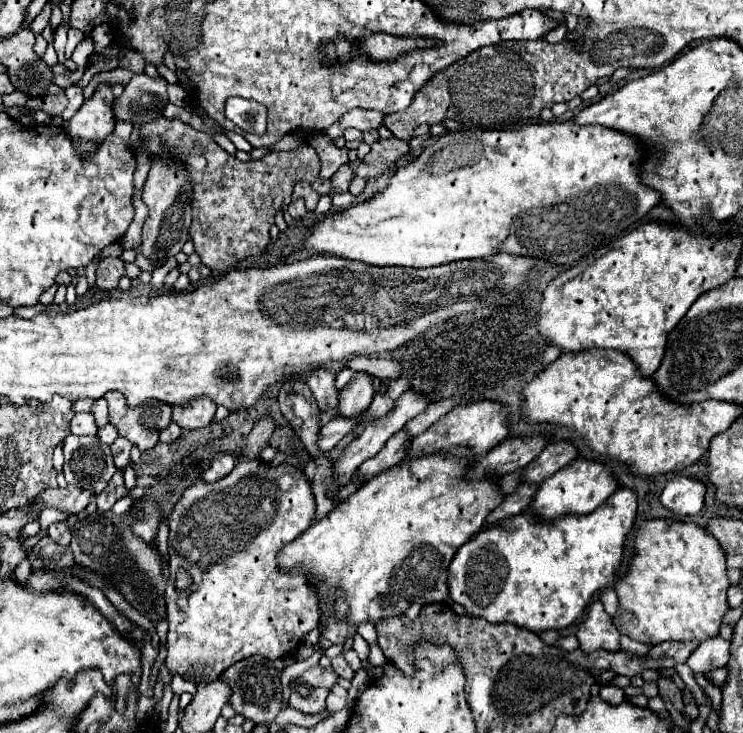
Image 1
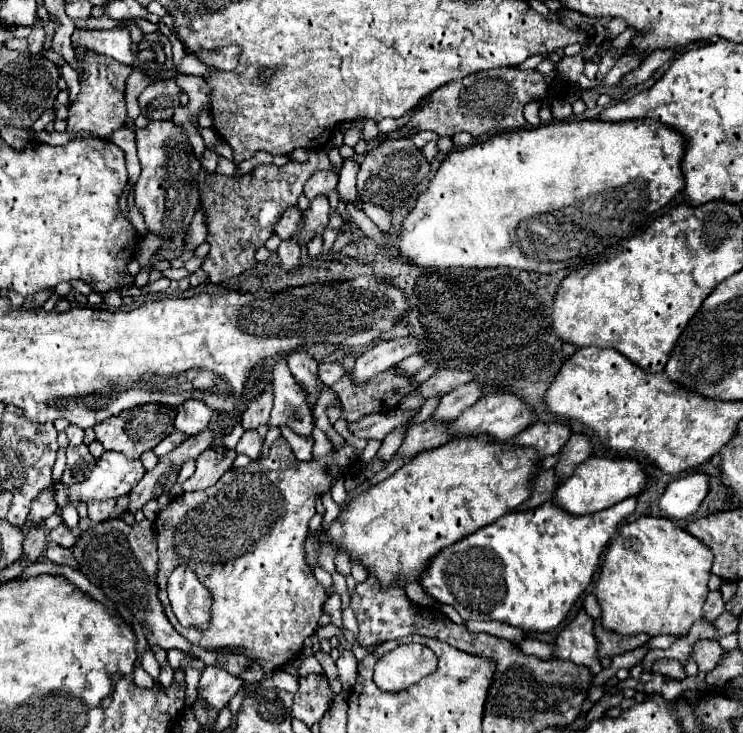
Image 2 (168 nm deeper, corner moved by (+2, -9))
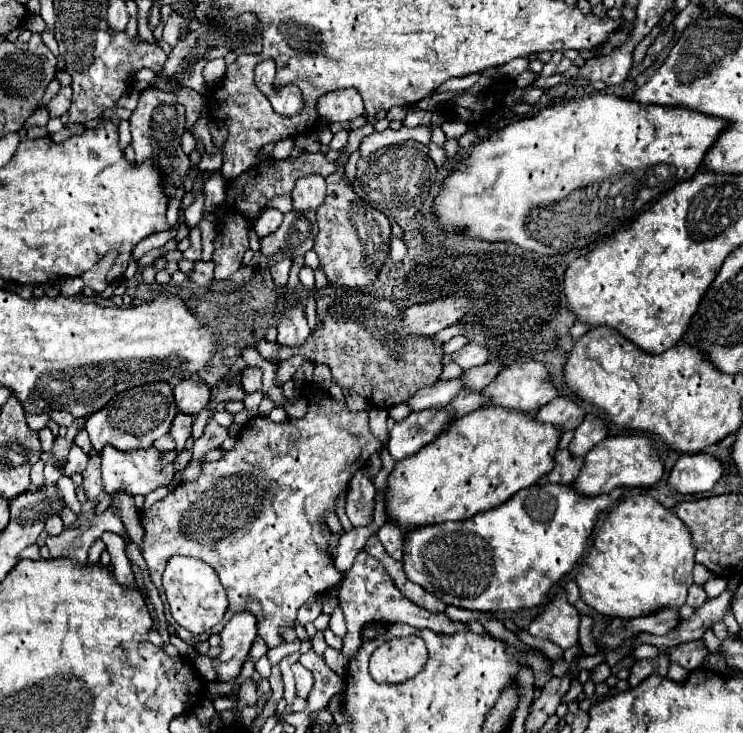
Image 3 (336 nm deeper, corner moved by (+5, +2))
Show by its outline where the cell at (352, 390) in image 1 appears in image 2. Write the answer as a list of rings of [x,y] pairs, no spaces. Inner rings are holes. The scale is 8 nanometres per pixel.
[[[413,336],[395,338],[395,340],[389,340],[389,342],[377,342],[373,348],[369,348],[367,352],[363,352],[357,358],[353,380],[357,384],[363,384],[369,378],[373,378],[375,374],[381,374],[387,368],[395,366],[403,358],[417,354],[417,348],[419,348],[419,340],[413,338]]]

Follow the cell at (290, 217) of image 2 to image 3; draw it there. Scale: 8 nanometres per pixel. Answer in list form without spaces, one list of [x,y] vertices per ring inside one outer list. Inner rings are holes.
[[[264,209],[264,213],[260,213],[258,221],[254,221],[254,231],[260,237],[266,237],[270,233],[274,233],[274,229],[278,229],[278,225],[282,225],[282,217],[284,213],[278,209]]]

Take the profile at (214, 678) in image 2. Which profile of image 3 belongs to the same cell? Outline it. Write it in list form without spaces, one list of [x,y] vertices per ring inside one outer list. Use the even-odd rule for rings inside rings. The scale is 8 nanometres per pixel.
[[[248,611],[234,615],[222,629],[220,637],[222,651],[216,659],[212,659],[212,665],[218,681],[232,681],[238,677],[256,639],[256,617]]]

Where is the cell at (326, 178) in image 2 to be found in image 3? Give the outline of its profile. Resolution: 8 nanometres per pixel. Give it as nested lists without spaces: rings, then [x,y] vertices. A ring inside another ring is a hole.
[[[302,177],[296,181],[292,191],[292,205],[296,211],[318,209],[326,197],[326,179],[324,177]]]

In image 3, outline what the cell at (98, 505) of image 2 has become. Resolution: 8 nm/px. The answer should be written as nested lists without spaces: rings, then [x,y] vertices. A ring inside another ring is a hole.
[[[94,451],[90,455],[90,463],[88,463],[86,471],[82,473],[82,477],[84,477],[82,489],[84,489],[86,497],[88,497],[88,501],[96,501],[98,495],[104,493],[104,489],[102,489],[102,479],[100,479],[100,459],[98,459],[98,455]]]

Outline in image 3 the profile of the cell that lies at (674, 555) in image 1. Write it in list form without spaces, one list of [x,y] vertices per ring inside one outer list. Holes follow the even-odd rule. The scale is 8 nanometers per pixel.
[[[636,495],[618,503],[606,517],[600,533],[594,539],[592,549],[580,559],[580,571],[576,583],[582,593],[582,601],[606,617],[642,617],[654,615],[658,609],[680,609],[686,603],[688,587],[694,583],[692,569],[694,561],[694,541],[690,541],[690,531],[682,521],[654,501],[650,495]]]

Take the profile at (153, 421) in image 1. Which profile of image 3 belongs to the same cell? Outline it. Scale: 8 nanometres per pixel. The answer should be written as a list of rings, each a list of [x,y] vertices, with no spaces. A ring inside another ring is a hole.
[[[150,383],[118,393],[104,409],[96,411],[86,421],[86,431],[90,433],[90,441],[94,451],[100,451],[106,443],[116,449],[144,449],[150,447],[154,439],[168,433],[172,419],[176,417],[176,405],[172,397],[172,387],[168,383]]]

